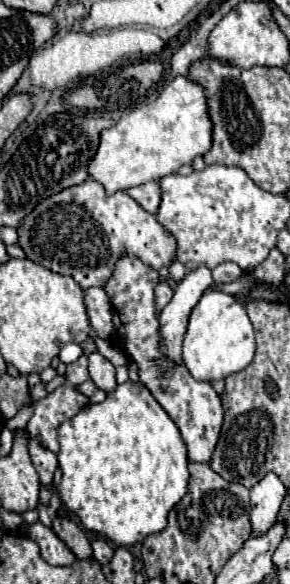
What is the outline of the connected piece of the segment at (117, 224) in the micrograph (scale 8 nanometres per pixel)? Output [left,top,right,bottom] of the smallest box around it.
[17,180,175,288]

